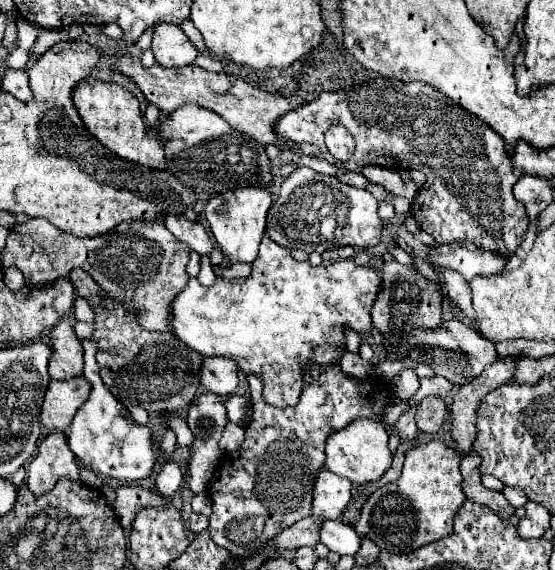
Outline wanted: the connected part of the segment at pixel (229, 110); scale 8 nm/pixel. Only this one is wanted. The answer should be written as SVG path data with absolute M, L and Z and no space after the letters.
M123 55L115 61L113 71L123 73L131 81L135 81L137 87L141 89L141 93L147 97L147 101L151 105L157 105L163 111L163 115L171 115L185 103L195 103L199 107L205 107L205 109L221 115L235 131L247 133L249 137L253 137L255 141L259 141L263 145L277 143L275 135L271 135L271 123L275 123L275 119L279 119L279 115L285 115L287 111L301 105L301 97L297 97L297 95L295 97L273 95L259 87L249 85L247 81L243 81L239 77L233 77L227 73L203 71L197 65L167 69L167 67L159 67L155 63L153 67L147 69L141 65L141 61L133 61L131 57Z

